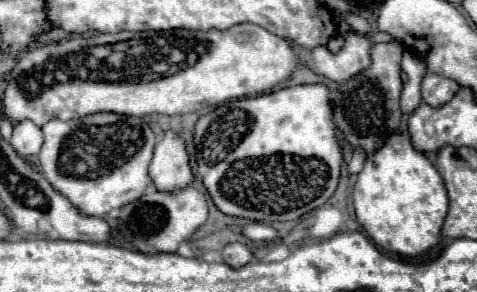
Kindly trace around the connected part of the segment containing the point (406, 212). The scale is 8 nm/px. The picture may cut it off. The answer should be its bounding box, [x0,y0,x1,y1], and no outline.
[352,132,448,258]

